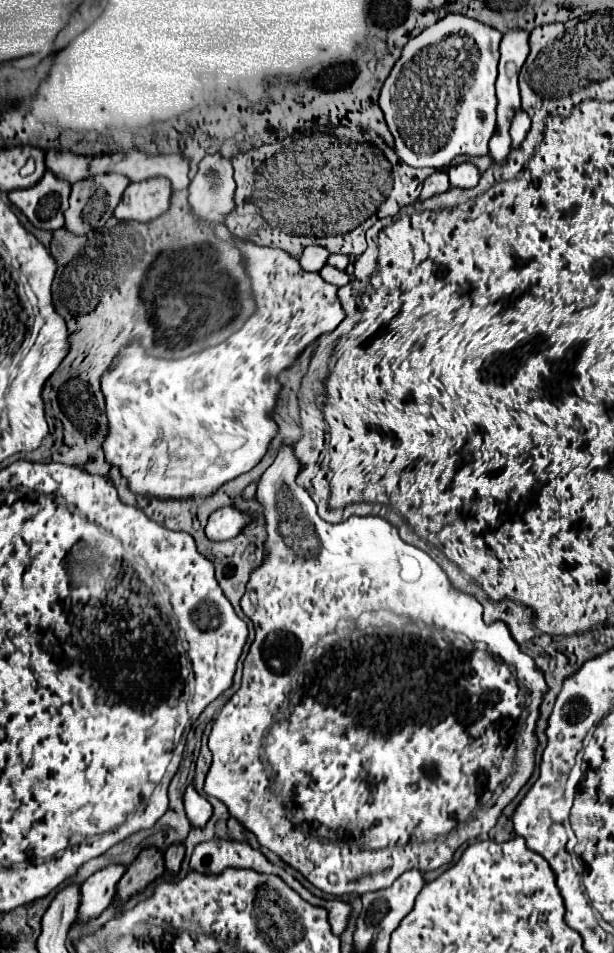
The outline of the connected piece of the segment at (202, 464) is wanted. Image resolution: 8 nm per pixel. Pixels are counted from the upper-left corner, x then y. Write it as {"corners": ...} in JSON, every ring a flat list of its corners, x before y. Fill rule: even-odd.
{"corners":[[219,154,205,156,188,191,191,214,203,222,213,222,216,235,225,242,233,242,241,250,243,266,251,278,255,312,227,340,207,346,187,358,155,358,145,352,139,340,131,340,121,346,109,368,99,376,107,412,107,436,101,446,105,460,119,468,121,476,127,480,129,492,151,500,209,498,225,482,255,468,265,456,269,442,279,432,279,426,273,420,273,410,283,388,279,376,297,362,299,354,313,340,333,332,345,318,337,296,339,288,325,282,319,272,307,272,295,256,277,248,255,246,249,240,233,236,225,228,225,216,235,208,235,180,229,160]]}

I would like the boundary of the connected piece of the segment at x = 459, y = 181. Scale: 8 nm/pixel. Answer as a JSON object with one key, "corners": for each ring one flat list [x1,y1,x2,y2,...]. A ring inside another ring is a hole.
{"corners":[[469,162,451,166,447,170,447,174,449,174,449,186,451,188,475,188,479,182,479,172]]}

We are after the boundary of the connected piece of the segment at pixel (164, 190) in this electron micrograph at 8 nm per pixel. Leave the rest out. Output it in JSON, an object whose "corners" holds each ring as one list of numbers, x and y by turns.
{"corners":[[151,178,145,182,129,184,115,208,117,220,149,222,167,212,171,198,171,184,165,178]]}

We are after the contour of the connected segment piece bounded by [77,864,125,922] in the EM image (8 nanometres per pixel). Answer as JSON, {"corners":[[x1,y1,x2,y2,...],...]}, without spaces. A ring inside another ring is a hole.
{"corners":[[109,864,81,884,79,888,81,902,77,908,77,922,89,922,97,918,111,904,117,882,123,874,125,874,125,866]]}

